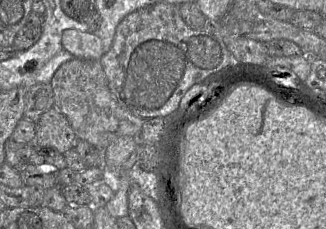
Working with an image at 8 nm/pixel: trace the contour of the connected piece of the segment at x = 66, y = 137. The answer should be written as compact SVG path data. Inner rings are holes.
M55 107L44 112L36 123L34 144L65 154L75 147L76 135L67 118Z

